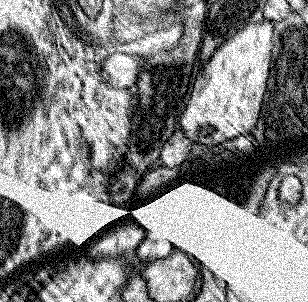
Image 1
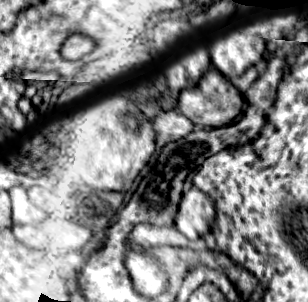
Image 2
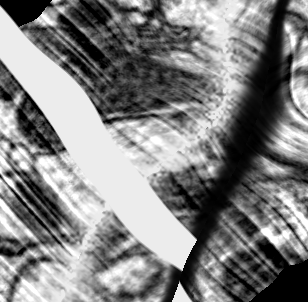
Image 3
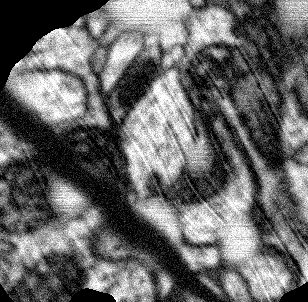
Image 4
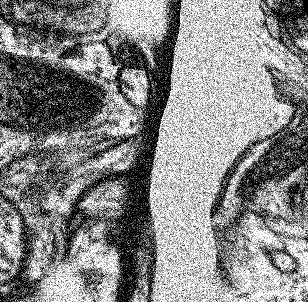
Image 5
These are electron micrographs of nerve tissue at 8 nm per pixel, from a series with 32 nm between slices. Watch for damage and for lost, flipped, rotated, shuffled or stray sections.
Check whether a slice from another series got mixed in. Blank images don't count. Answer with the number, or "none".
none

